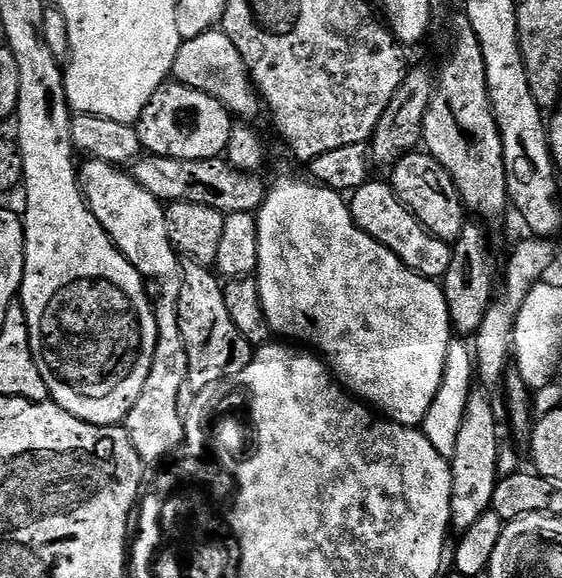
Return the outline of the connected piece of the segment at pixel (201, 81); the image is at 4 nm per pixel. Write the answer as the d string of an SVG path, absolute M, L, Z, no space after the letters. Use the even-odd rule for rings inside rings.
M211 31L196 35L196 39L183 41L178 48L172 77L177 84L188 89L212 95L224 108L230 110L235 118L254 117L258 113L258 105L260 109L260 98L254 82L250 79L250 72L242 62L240 51L236 51L232 39L228 39L224 32Z

